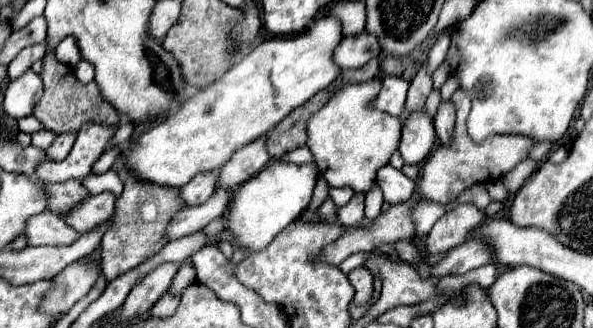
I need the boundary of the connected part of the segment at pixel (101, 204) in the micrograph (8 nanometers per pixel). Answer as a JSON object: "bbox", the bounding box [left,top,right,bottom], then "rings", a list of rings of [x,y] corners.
{"bbox":[65,193,115,233],"rings":[[[99,193],[87,197],[75,209],[71,209],[65,215],[65,221],[73,229],[79,229],[79,233],[89,233],[101,223],[109,221],[113,213],[115,213],[115,197],[111,197],[111,193]]]}

